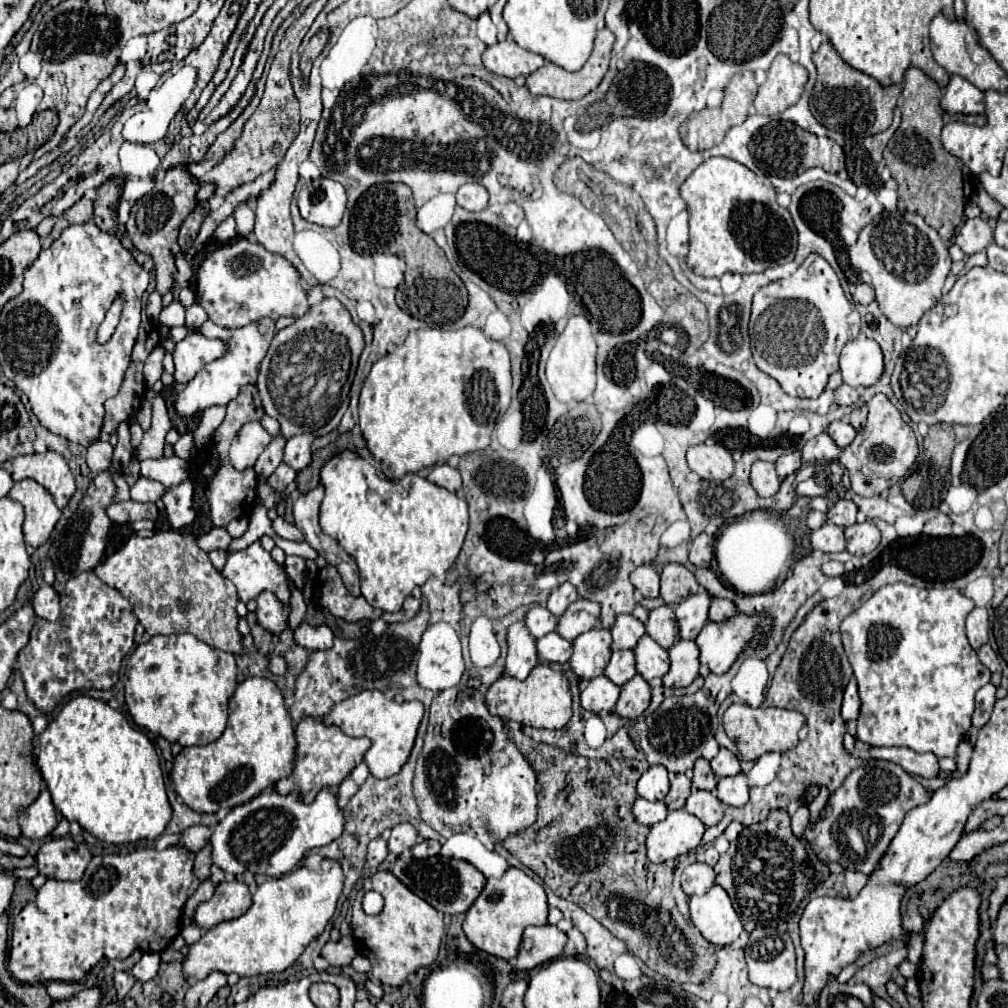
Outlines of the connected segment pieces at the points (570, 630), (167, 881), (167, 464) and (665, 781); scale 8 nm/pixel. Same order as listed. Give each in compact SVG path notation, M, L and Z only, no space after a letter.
M579 598L559 618L557 632L567 640L575 640L579 634L591 630L599 622L599 616L601 616L601 604L599 602Z
M169 846L161 851L141 848L125 856L95 856L79 882L47 880L39 888L37 898L13 920L9 972L21 984L45 984L53 980L81 982L81 978L85 978L101 958L125 960L135 952L135 948L141 952L163 952L171 946L175 936L181 934L183 904L201 884L193 874L193 860L195 852L183 846Z
M173 456L173 458L163 458L161 460L143 460L141 462L141 476L151 478L151 480L159 480L163 482L167 488L181 484L183 480L187 480L187 462Z
M651 766L637 782L637 794L645 800L663 800L669 792L669 776L665 766Z

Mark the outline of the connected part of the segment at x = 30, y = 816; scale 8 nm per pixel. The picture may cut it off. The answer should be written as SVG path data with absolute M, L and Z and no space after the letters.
M43 790L41 796L19 814L19 826L23 836L31 840L43 840L53 832L57 826L57 812L47 790Z

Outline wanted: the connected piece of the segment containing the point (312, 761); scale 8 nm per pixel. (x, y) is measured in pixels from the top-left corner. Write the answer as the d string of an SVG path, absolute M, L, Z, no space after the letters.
M305 716L297 724L295 736L297 736L295 770L289 778L279 780L275 784L275 788L279 794L297 790L297 792L301 792L305 802L313 802L315 796L323 788L337 788L351 774L351 770L363 762L363 756L371 746L369 738L351 738L351 736L343 734L337 726L327 726L321 718L313 718L313 716Z

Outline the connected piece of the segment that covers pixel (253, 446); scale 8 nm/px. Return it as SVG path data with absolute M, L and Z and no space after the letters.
M247 422L231 442L229 458L237 470L245 470L255 464L273 436L261 426L261 422Z

